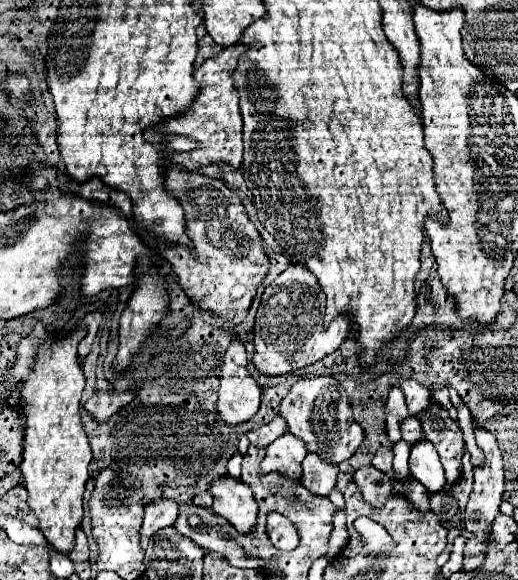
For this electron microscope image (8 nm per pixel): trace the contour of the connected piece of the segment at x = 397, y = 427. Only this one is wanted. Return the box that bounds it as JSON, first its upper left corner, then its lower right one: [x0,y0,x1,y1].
[385,387,409,443]

